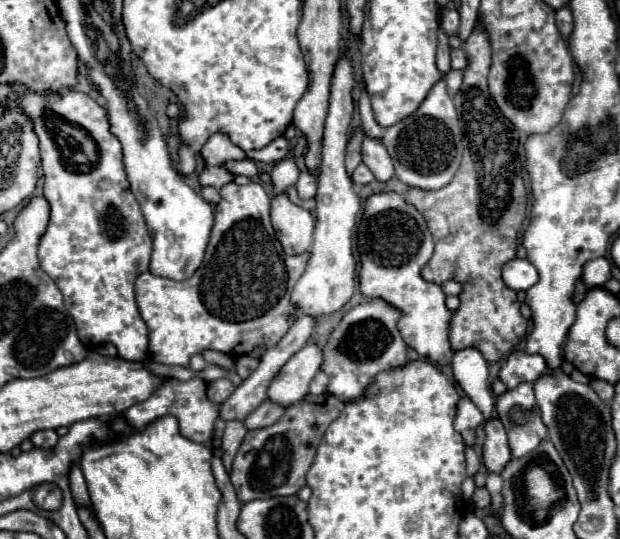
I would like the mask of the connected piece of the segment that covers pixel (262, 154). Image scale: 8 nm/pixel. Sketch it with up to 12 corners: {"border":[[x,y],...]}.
{"border":[[277,137],[267,147],[247,151],[247,157],[277,163],[289,153],[289,141]]}

